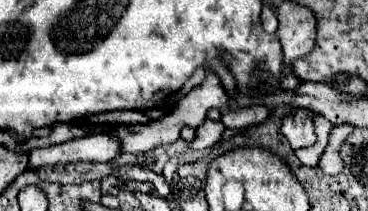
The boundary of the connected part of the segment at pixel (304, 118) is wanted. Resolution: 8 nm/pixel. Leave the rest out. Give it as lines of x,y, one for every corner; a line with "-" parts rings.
295,108
293,114
289,114
281,120
281,134
291,142
293,150
309,148
317,142
313,116
315,114
307,108

